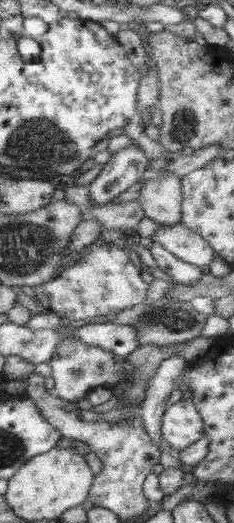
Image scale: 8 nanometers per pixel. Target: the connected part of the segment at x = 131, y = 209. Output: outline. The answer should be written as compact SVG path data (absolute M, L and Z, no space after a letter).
M138 200L123 202L109 202L101 206L87 208L84 212L83 220L99 219L106 230L136 229L139 220L146 216Z

